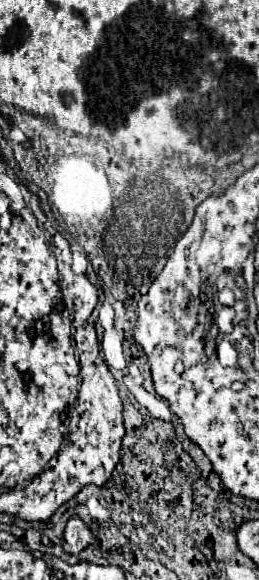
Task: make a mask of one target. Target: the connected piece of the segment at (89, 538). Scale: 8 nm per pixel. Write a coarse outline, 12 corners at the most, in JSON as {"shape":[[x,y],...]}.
{"shape":[[72,517],[62,537],[66,553],[78,555],[92,545],[94,533]]}

